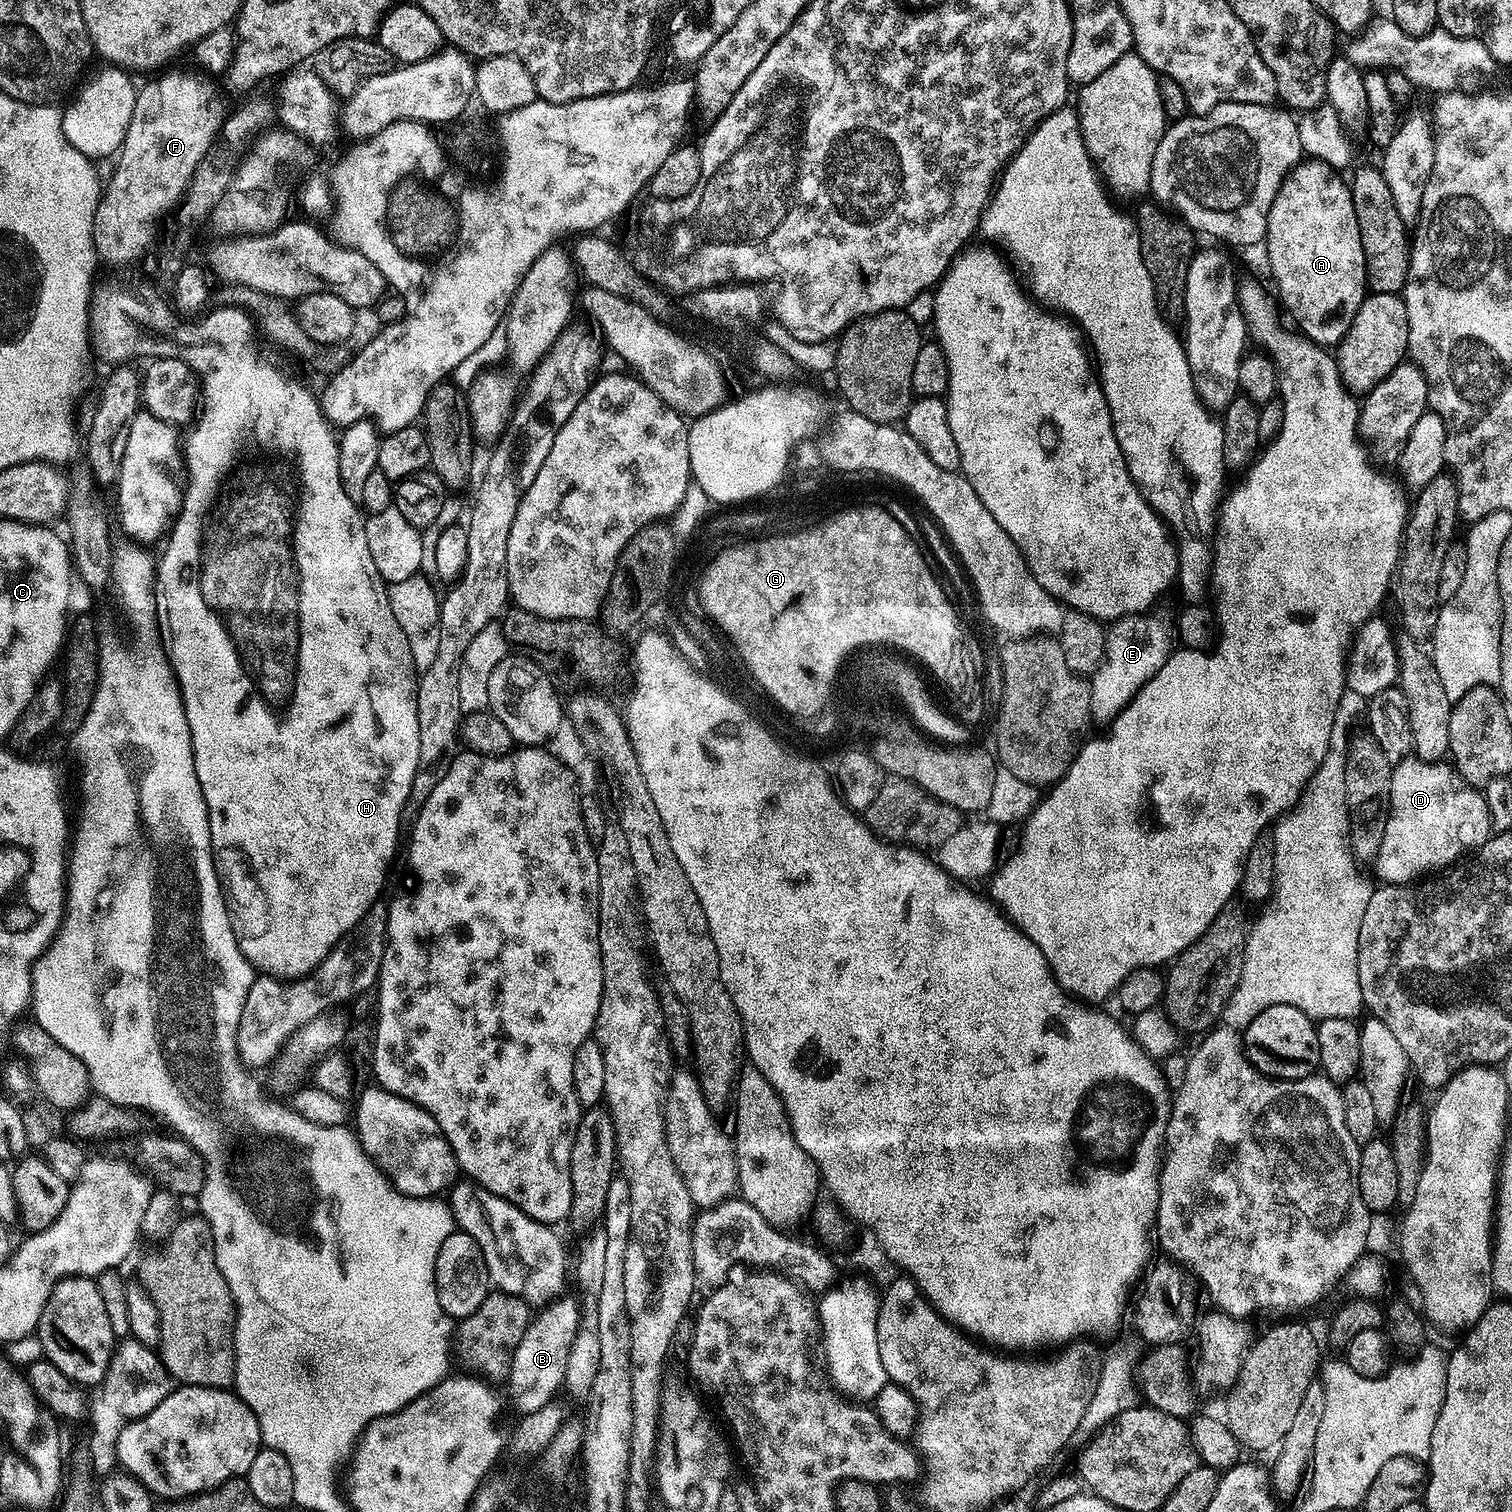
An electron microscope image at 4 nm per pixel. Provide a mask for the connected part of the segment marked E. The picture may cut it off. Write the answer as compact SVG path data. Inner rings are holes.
M1135 614L1133 616L1123 616L1120 620L1111 621L1107 625L1105 638L1104 659L1097 666L1096 671L1091 673L1090 687L1092 689L1092 697L1090 698L1090 706L1092 707L1092 719L1097 725L1111 725L1112 721L1119 716L1121 710L1131 702L1134 697L1142 690L1142 686L1146 686L1148 680L1153 680L1156 671L1163 666L1169 656L1174 651L1172 645L1172 636L1168 633L1168 628L1153 614Z

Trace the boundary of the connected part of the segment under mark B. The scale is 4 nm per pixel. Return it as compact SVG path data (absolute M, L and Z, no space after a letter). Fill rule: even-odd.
M568 1299L554 1300L533 1315L526 1334L522 1334L522 1342L518 1342L518 1350L514 1350L506 1387L517 1413L542 1410L542 1406L553 1403L556 1391L564 1384L564 1375L570 1372L568 1355L580 1328L580 1304Z

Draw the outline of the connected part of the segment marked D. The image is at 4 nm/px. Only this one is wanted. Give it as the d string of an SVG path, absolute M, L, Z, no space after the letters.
M1415 754L1405 756L1392 769L1392 776L1389 778L1386 815L1383 817L1382 823L1381 844L1377 848L1374 863L1376 863L1377 881L1383 882L1385 885L1408 886L1427 877L1429 873L1439 873L1441 870L1455 865L1464 856L1463 852L1468 854L1481 848L1492 832L1492 823L1483 791L1479 787L1467 784L1451 763L1432 763L1420 760Z

